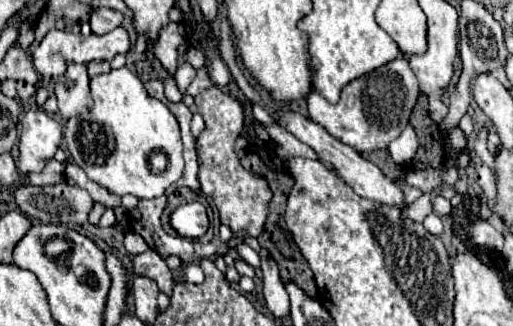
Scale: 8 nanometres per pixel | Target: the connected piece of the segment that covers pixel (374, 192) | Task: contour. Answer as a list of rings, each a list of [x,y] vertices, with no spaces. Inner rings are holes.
[[[286,110],[286,112],[284,112],[284,122],[286,122],[286,130],[292,132],[300,142],[304,142],[304,144],[308,144],[310,148],[314,148],[316,154],[318,154],[318,158],[320,158],[322,162],[332,164],[332,166],[336,168],[338,176],[344,178],[344,180],[354,188],[356,194],[360,194],[360,196],[364,196],[364,198],[370,198],[370,200],[376,200],[376,202],[382,202],[382,204],[404,206],[404,202],[402,202],[402,192],[400,192],[400,188],[396,188],[394,180],[386,178],[372,162],[364,160],[354,148],[350,148],[350,146],[346,146],[344,142],[340,142],[338,138],[330,136],[322,126],[312,124],[312,120],[304,118],[302,114],[294,114],[294,112],[288,112],[288,110]]]

